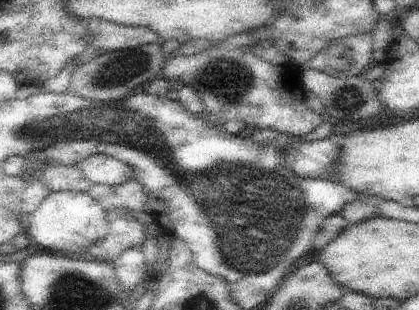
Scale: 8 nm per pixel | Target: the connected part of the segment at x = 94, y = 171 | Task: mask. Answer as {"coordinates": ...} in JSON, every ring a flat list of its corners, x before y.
{"coordinates":[[104,154,91,155,76,163,76,166,94,184,106,184,113,188,138,177,136,170,131,165]]}

